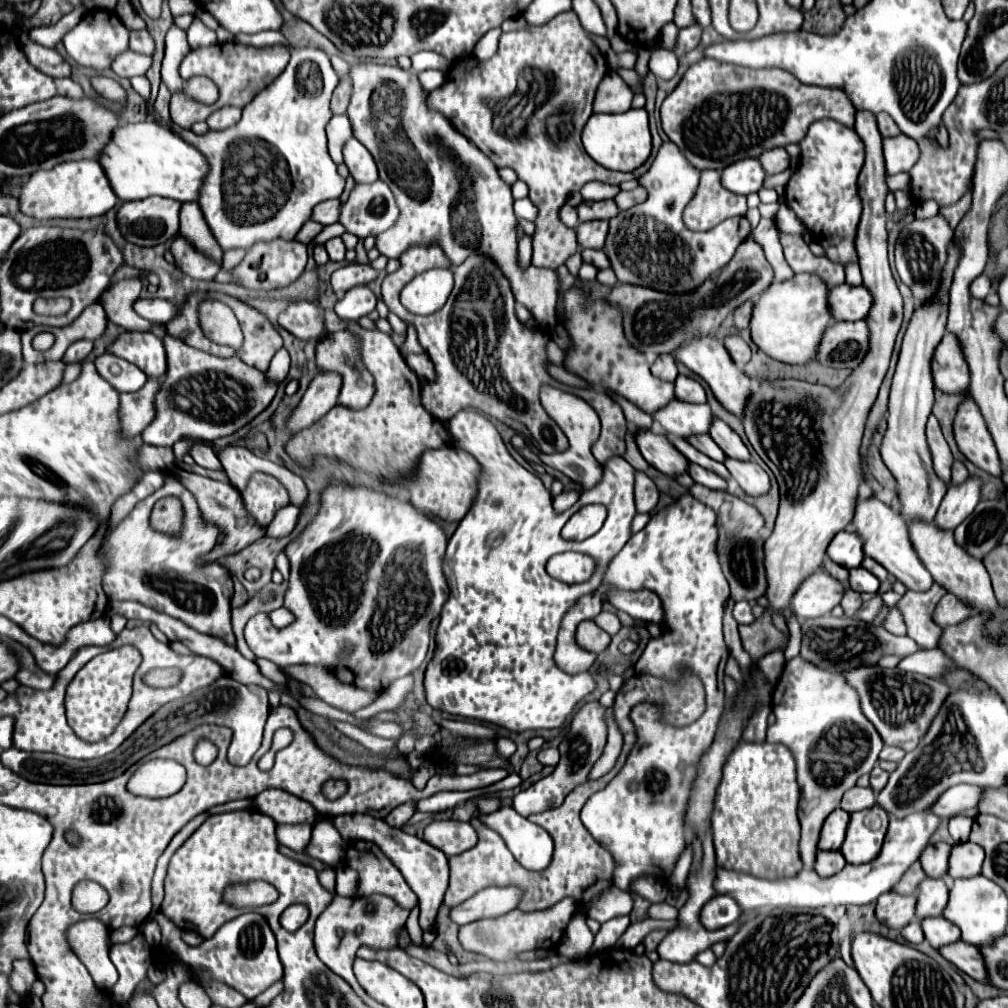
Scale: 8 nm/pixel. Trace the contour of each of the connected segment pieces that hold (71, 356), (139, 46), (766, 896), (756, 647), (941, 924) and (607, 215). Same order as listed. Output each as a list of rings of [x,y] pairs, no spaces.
[[[78,340],[74,344],[70,344],[70,348],[64,354],[64,362],[72,364],[72,362],[82,362],[94,348],[92,340]]]
[[[130,30],[130,48],[140,54],[154,54],[156,44],[148,30]]]
[[[930,810],[912,812],[904,818],[890,818],[888,834],[882,846],[882,852],[876,860],[860,866],[846,864],[838,874],[822,878],[814,870],[800,870],[792,878],[778,878],[778,880],[762,880],[750,874],[716,870],[716,892],[734,896],[734,900],[744,910],[752,908],[782,908],[782,906],[802,906],[802,908],[820,908],[820,906],[864,906],[878,900],[880,894],[894,890],[900,882],[904,872],[920,858],[922,850],[928,846],[932,834],[936,832],[938,824],[942,822],[940,816],[932,814]]]
[[[766,610],[766,614],[758,618],[754,624],[740,626],[740,636],[744,650],[752,656],[754,662],[776,648],[784,648],[788,642],[788,638],[774,628],[770,620],[770,610]]]
[[[932,918],[932,920],[922,920],[922,930],[926,940],[930,942],[932,948],[942,948],[954,942],[960,942],[960,928],[952,922],[948,922],[946,918]]]
[[[602,200],[602,202],[582,202],[576,206],[576,212],[580,222],[588,222],[588,220],[610,220],[620,210],[612,200]]]

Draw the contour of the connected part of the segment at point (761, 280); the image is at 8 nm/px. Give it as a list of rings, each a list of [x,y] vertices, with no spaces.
[[[746,240],[740,244],[730,264],[726,264],[720,272],[706,280],[700,286],[700,292],[696,292],[696,296],[664,296],[662,292],[652,292],[650,288],[618,284],[612,288],[606,302],[622,310],[626,340],[640,352],[652,350],[656,356],[660,356],[676,350],[676,344],[692,336],[692,332],[714,332],[724,322],[728,312],[732,312],[746,300],[760,296],[760,292],[764,292],[772,284],[772,278],[772,266],[768,264],[760,244],[754,240]]]

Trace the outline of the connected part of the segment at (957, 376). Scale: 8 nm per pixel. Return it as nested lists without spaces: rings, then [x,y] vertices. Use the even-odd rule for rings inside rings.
[[[946,332],[936,348],[932,376],[936,380],[936,388],[946,394],[964,394],[970,388],[970,368],[960,340],[952,332]]]

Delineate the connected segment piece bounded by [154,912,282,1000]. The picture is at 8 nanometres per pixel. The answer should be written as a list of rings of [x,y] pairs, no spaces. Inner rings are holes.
[[[162,912],[154,916],[162,926],[162,948],[168,952],[172,960],[182,960],[190,966],[204,966],[208,976],[232,986],[242,992],[248,1000],[254,1000],[260,992],[264,992],[270,984],[282,978],[282,964],[276,952],[276,938],[270,930],[270,924],[258,912],[246,912],[230,922],[226,922],[212,938],[204,940],[200,946],[188,946],[180,938],[180,928],[168,922]]]

